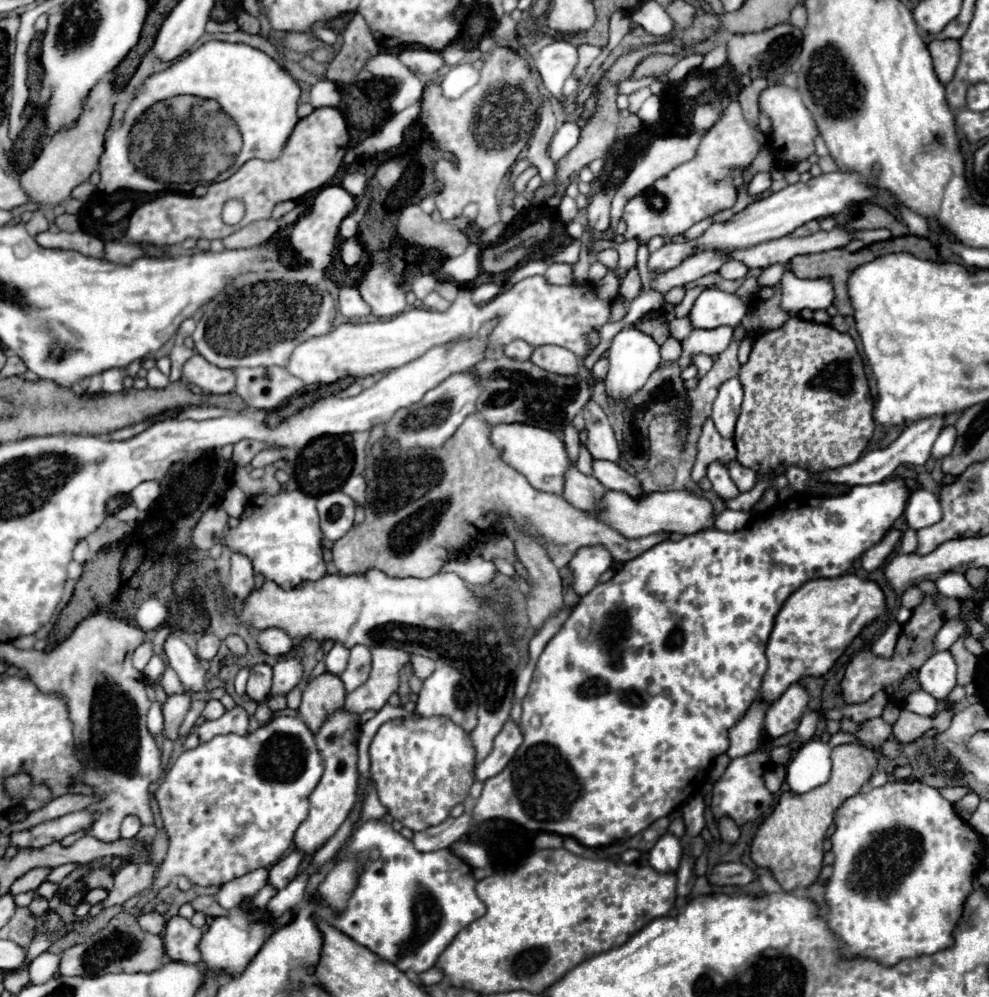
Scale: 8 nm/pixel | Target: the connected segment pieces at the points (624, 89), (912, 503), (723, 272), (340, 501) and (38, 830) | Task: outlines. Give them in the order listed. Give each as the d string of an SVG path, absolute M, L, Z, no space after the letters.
M640 78L640 80L626 80L626 82L620 82L618 84L618 90L620 94L632 94L632 92L638 92L646 86L650 86L652 82L656 82L658 78Z
M918 488L908 498L904 517L912 530L920 530L920 528L936 524L942 518L942 508L938 498L932 492Z
M728 260L728 262L718 270L718 274L720 274L722 278L726 278L726 280L738 280L738 278L746 278L748 268L746 268L744 264L736 262L736 260Z
M342 490L328 492L318 498L318 514L320 514L320 528L324 532L324 538L338 540L342 538L354 522L356 504L350 496L346 496Z
M80 810L80 812L60 816L56 820L36 824L34 828L24 830L24 832L12 832L10 834L10 846L16 846L16 848L44 848L52 842L60 842L68 834L74 834L78 830L88 830L94 824L96 816L98 816L98 812Z

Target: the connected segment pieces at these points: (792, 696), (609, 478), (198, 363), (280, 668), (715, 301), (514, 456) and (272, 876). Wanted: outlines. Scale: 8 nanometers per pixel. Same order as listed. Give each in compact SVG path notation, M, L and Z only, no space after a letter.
M792 684L774 704L768 706L764 720L766 734L772 738L780 738L786 732L796 730L806 712L808 702L808 690L802 684Z
M594 460L592 466L594 466L594 478L598 478L608 490L626 492L632 498L640 498L646 494L638 478L622 470L618 464L612 464L608 460Z
M194 354L184 364L182 372L190 384L196 384L210 394L230 394L236 388L234 370L216 368L214 364L208 364L208 360L204 360L204 356L200 354Z
M298 654L280 658L276 662L274 670L274 684L272 684L272 694L288 694L302 678L302 658Z
M706 288L694 302L688 318L694 328L718 328L738 326L746 314L746 304L736 296L718 288Z
M498 424L492 428L492 444L504 452L504 460L512 464L512 468L516 468L520 474L524 474L536 490L562 496L564 476L574 460L568 456L566 444L554 432L532 428L528 424Z
M292 850L288 856L284 856L280 862L276 862L268 870L268 884L274 886L274 890L282 890L298 874L302 860L304 860L304 856L296 850Z

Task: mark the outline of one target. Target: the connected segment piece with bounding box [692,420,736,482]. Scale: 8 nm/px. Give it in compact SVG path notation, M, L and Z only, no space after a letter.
M706 420L702 426L702 436L698 440L698 456L696 464L692 468L692 480L700 482L706 476L706 466L714 460L722 460L724 464L736 460L736 448L734 442L728 438L722 438L712 420Z

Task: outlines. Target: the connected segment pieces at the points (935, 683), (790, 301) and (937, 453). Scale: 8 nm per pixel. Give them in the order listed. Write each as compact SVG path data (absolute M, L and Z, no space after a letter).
M950 650L934 652L918 672L922 690L932 694L936 700L944 700L956 686L956 660Z
M788 264L778 286L782 288L782 308L790 312L828 308L834 302L834 286L829 279L800 280L790 272Z
M946 426L946 428L940 432L940 436L938 436L938 440L934 442L934 446L932 446L932 458L934 458L934 460L946 458L946 456L952 452L954 444L956 444L956 428L954 428L954 426Z

